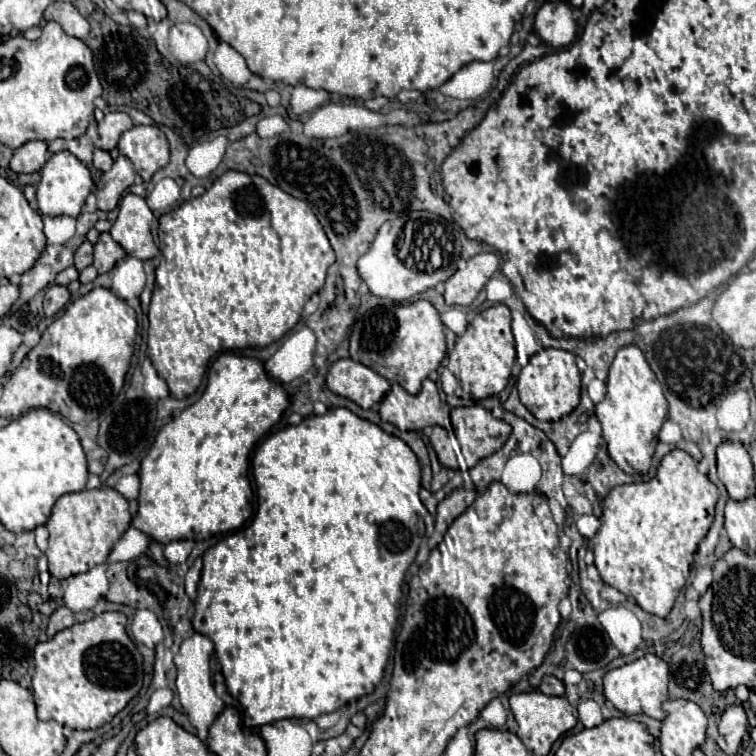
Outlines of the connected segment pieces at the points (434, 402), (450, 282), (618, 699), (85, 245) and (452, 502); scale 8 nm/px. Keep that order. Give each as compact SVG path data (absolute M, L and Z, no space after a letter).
M426 378L418 394L408 394L400 384L392 384L390 392L380 402L380 416L384 422L400 430L422 430L426 426L441 426L453 430L450 406L441 399L436 384Z
M482 252L466 260L466 266L456 270L446 280L444 300L450 306L470 306L478 292L486 286L498 268L498 256L494 252Z
M646 654L630 664L614 668L604 676L604 696L626 716L646 714L650 718L664 720L666 712L662 710L662 702L668 698L668 664L654 654Z
M84 240L80 244L80 248L76 250L76 254L74 254L74 266L78 270L84 270L90 264L92 264L92 244L88 240Z
M458 488L452 494L448 494L440 504L438 504L438 514L436 514L436 532L444 534L446 528L476 500L476 492L468 488Z

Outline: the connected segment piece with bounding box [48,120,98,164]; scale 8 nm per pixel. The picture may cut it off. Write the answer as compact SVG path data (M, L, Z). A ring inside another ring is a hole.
M90 120L90 126L86 130L84 136L74 138L74 140L54 140L48 144L50 152L60 152L60 150L68 150L72 152L80 162L90 164L92 162L92 150L94 150L94 140L98 138L98 126L96 120Z

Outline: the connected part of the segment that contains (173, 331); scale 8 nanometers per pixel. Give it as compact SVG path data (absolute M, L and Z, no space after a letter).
M228 170L218 180L214 180L214 184L202 196L190 198L190 200L182 202L178 208L174 208L172 212L160 216L158 238L160 238L160 250L162 250L162 262L156 268L156 286L154 286L152 302L150 302L150 310L148 310L148 320L150 320L148 358L152 360L152 366L156 368L158 376L166 380L168 390L174 398L186 398L186 396L194 394L196 388L202 384L208 362L222 350L234 352L234 350L244 350L244 348L264 348L272 342L280 340L284 334L288 334L298 324L304 304L310 300L312 294L316 294L324 286L326 270L336 260L334 250L322 230L322 224L318 222L318 218L314 216L314 212L310 210L310 206L304 200L298 200L298 198L286 194L284 190L280 190L278 186L272 186L262 176L252 176L252 174L234 172L234 170Z

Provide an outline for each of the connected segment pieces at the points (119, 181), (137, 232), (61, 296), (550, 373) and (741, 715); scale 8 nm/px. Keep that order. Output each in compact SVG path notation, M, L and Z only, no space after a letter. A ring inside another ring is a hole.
M118 156L114 160L114 166L104 172L96 184L96 198L98 198L98 208L108 212L114 210L122 198L122 194L134 184L136 172L132 162L126 156Z
M128 192L122 198L118 210L118 218L110 230L112 238L126 250L128 256L136 256L140 260L154 258L158 254L158 248L150 232L154 216L146 200L138 194Z
M60 284L50 286L48 292L46 292L46 298L44 298L44 312L46 312L46 316L58 314L66 306L68 300L70 300L68 286L60 286Z
M544 348L522 368L518 376L518 392L522 404L538 420L560 420L570 414L580 402L580 370L576 366L576 356L562 348Z
M730 704L724 714L722 720L718 724L720 736L718 736L718 746L726 752L726 754L736 754L740 744L742 744L742 736L746 734L746 710L742 708L742 704Z

